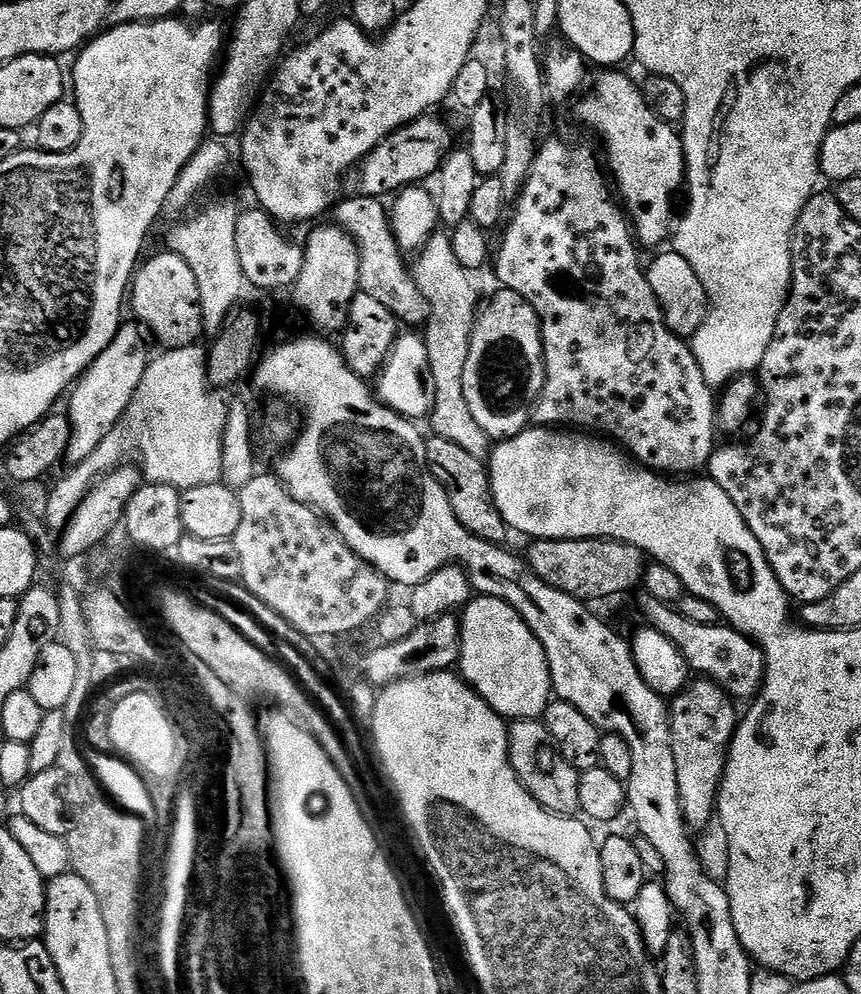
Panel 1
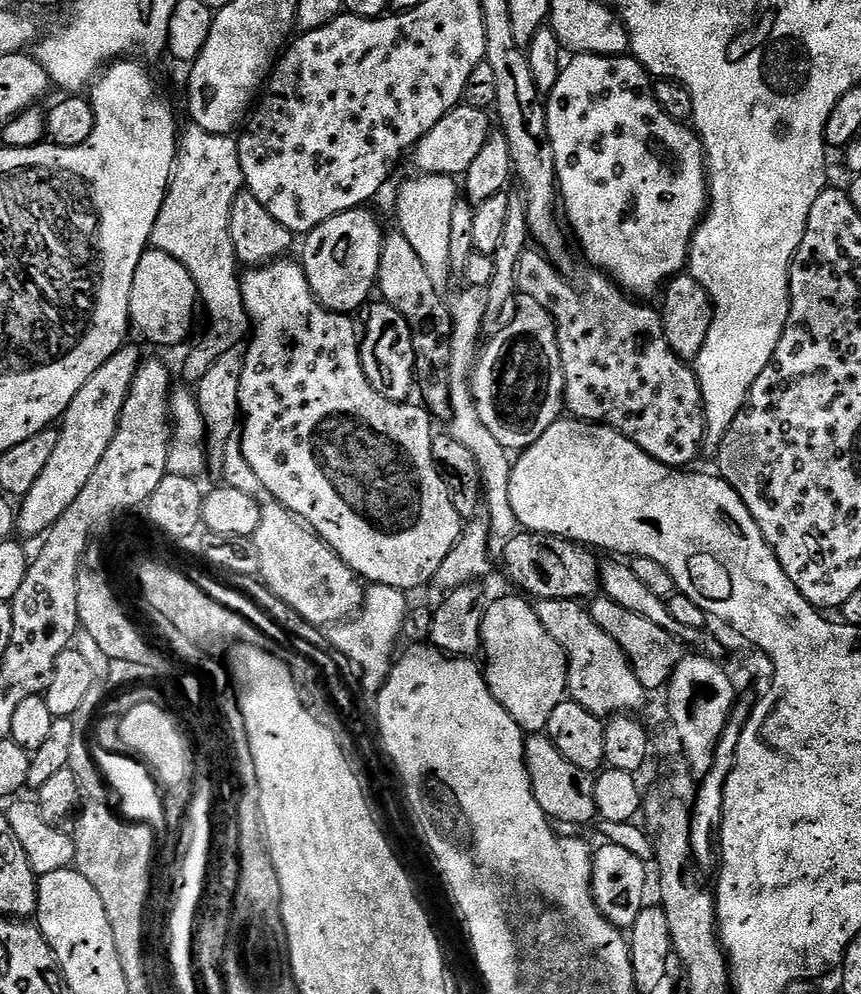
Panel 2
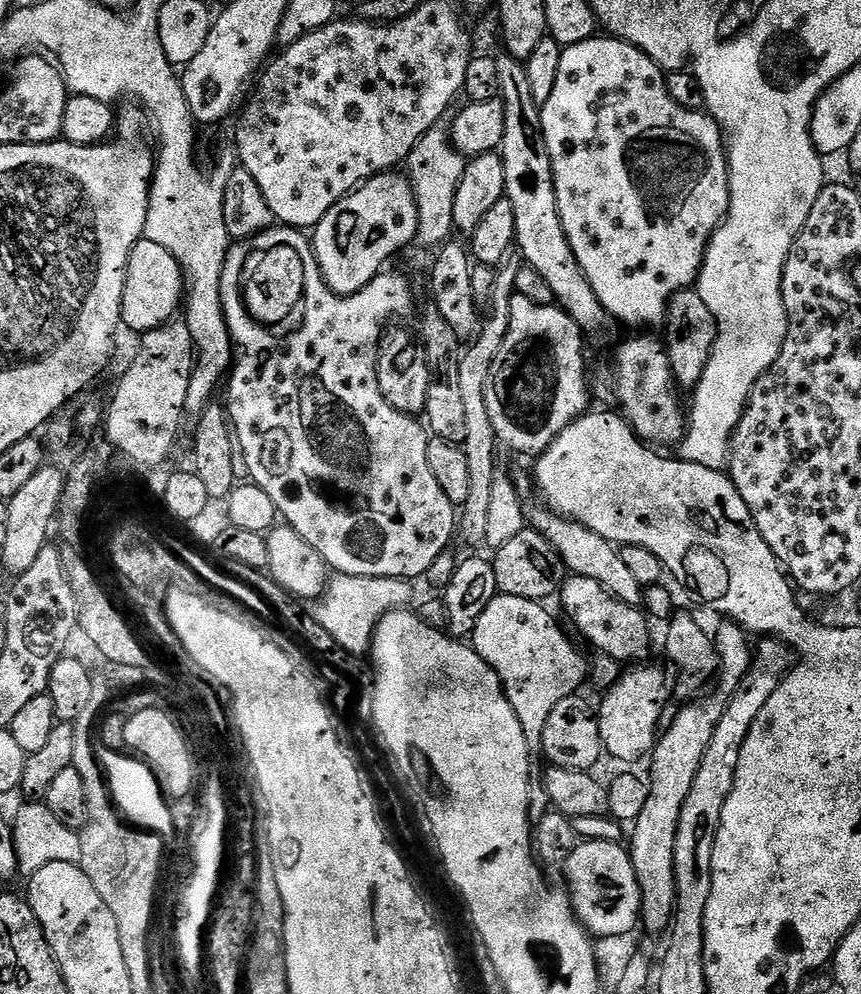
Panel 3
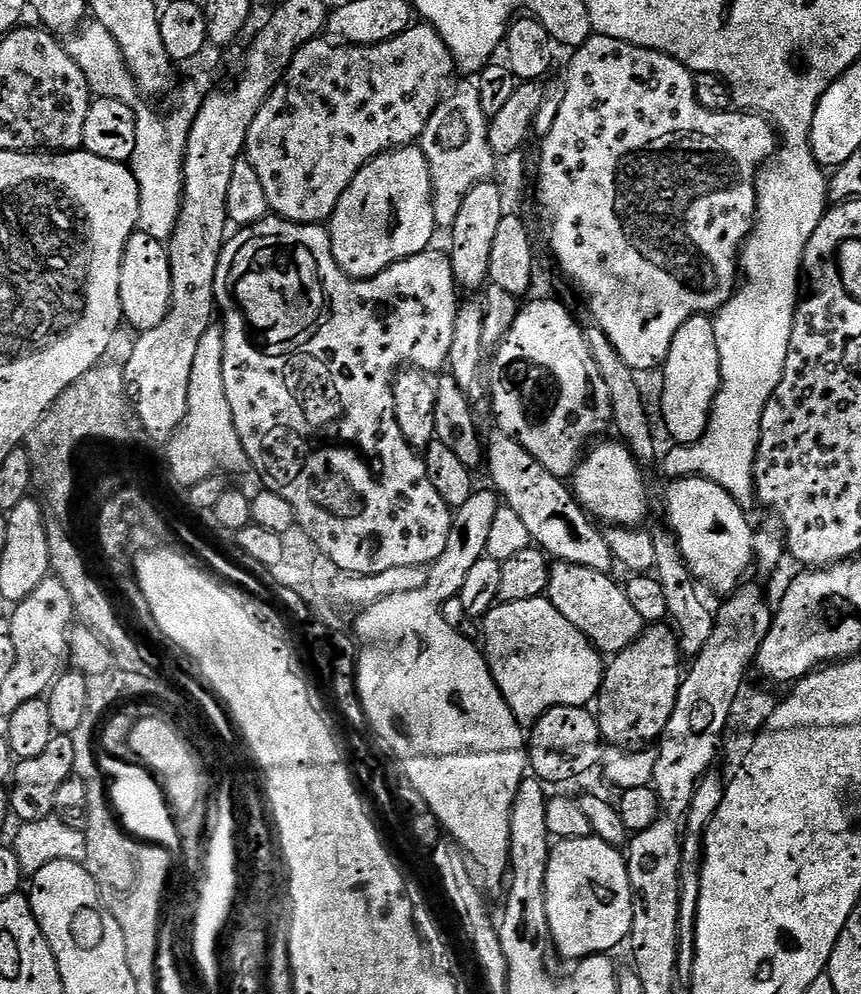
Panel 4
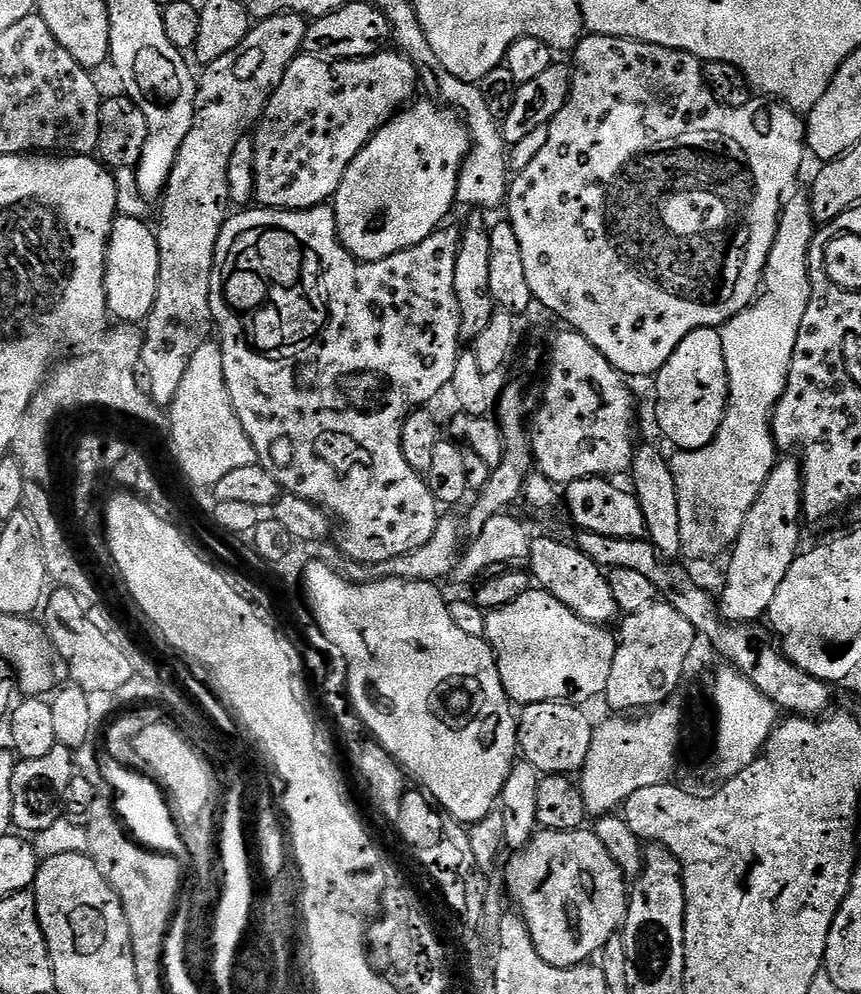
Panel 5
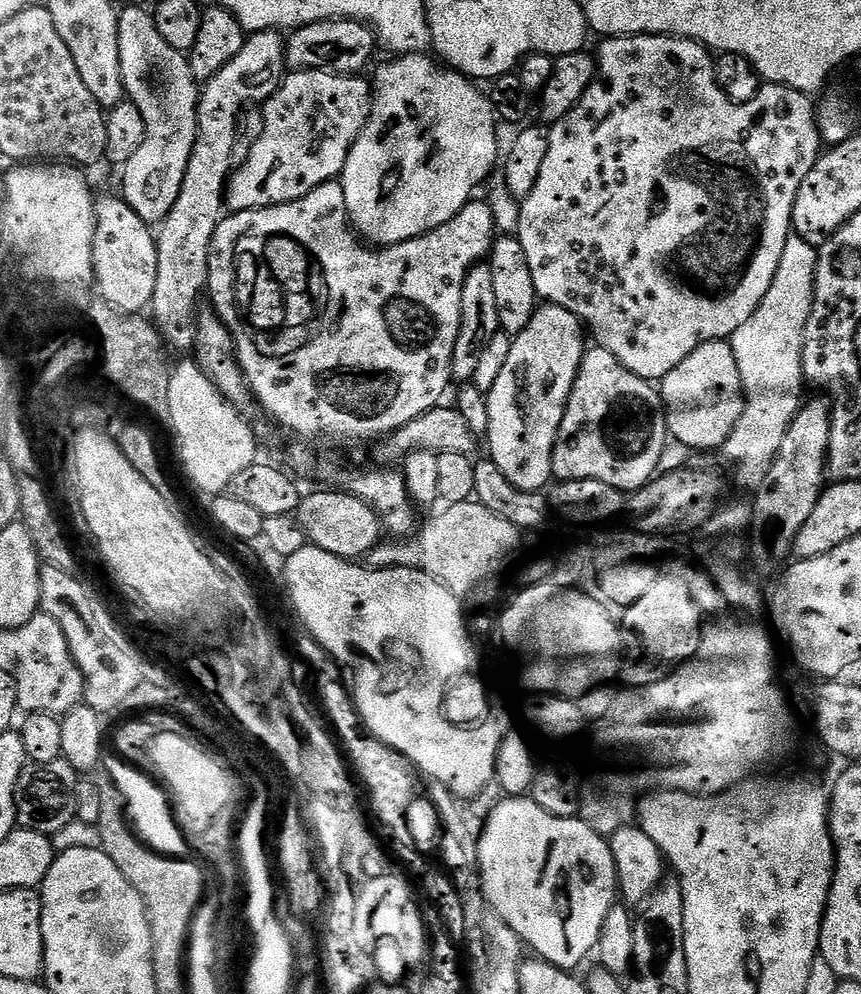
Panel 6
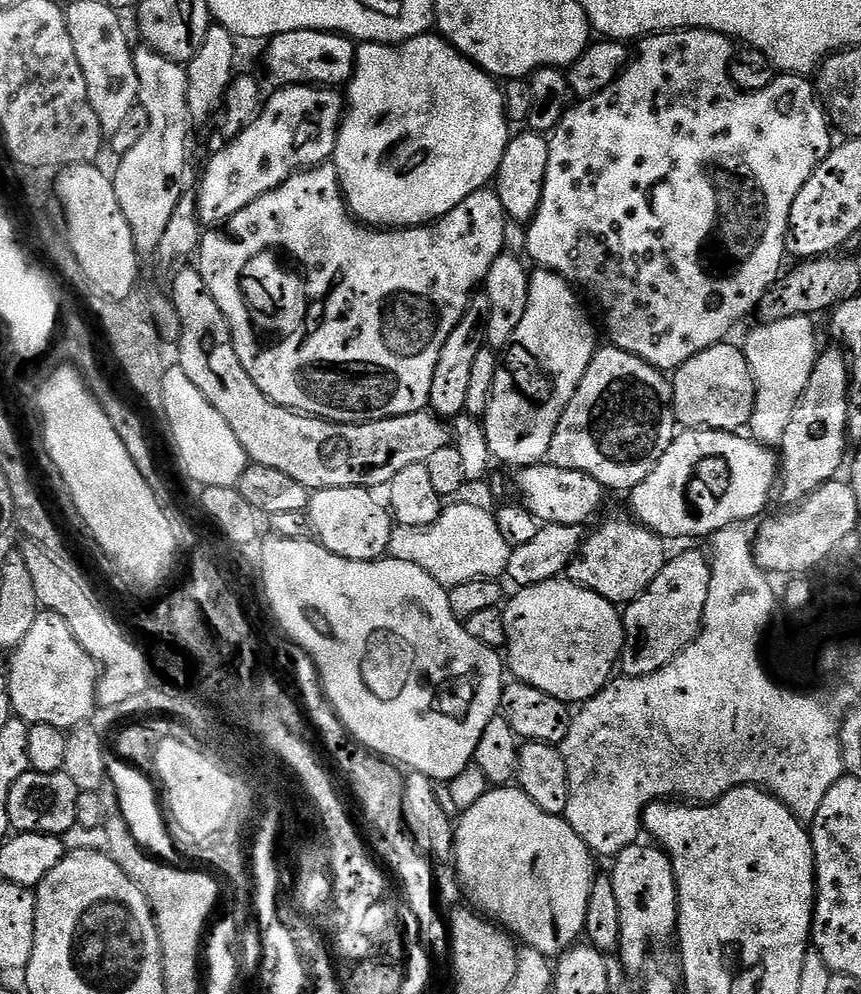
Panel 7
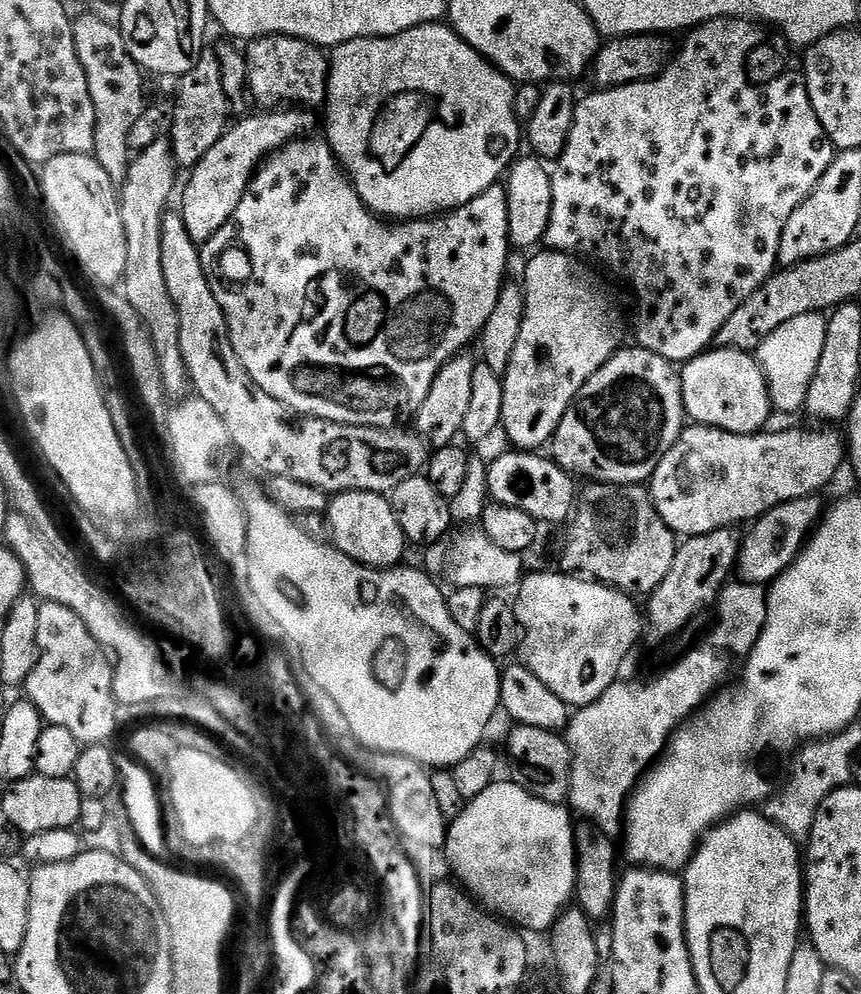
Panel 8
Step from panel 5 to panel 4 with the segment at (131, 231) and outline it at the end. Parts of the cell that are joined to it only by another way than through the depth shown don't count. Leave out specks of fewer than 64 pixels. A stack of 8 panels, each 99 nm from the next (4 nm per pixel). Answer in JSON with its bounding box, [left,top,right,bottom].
[120,230,172,330]

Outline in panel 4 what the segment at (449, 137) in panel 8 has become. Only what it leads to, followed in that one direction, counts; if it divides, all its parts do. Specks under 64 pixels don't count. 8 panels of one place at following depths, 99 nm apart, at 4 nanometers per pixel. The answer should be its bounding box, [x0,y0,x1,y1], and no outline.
[328,146,438,280]

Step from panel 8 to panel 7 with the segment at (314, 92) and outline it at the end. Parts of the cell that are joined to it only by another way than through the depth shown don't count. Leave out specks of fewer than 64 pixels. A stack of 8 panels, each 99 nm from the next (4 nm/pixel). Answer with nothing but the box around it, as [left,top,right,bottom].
[264,30,356,86]

